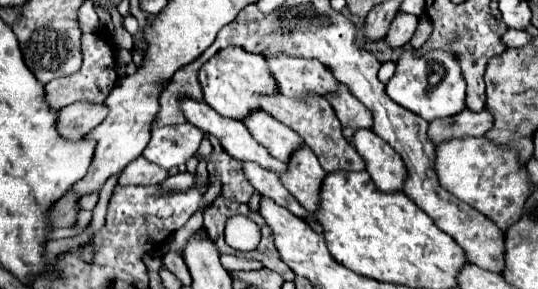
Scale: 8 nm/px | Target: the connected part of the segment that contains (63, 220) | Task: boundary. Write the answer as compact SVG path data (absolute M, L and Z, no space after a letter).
M67 192L67 194L53 206L49 218L53 220L53 226L55 226L55 228L73 228L73 226L77 226L79 198L81 198L81 196Z

